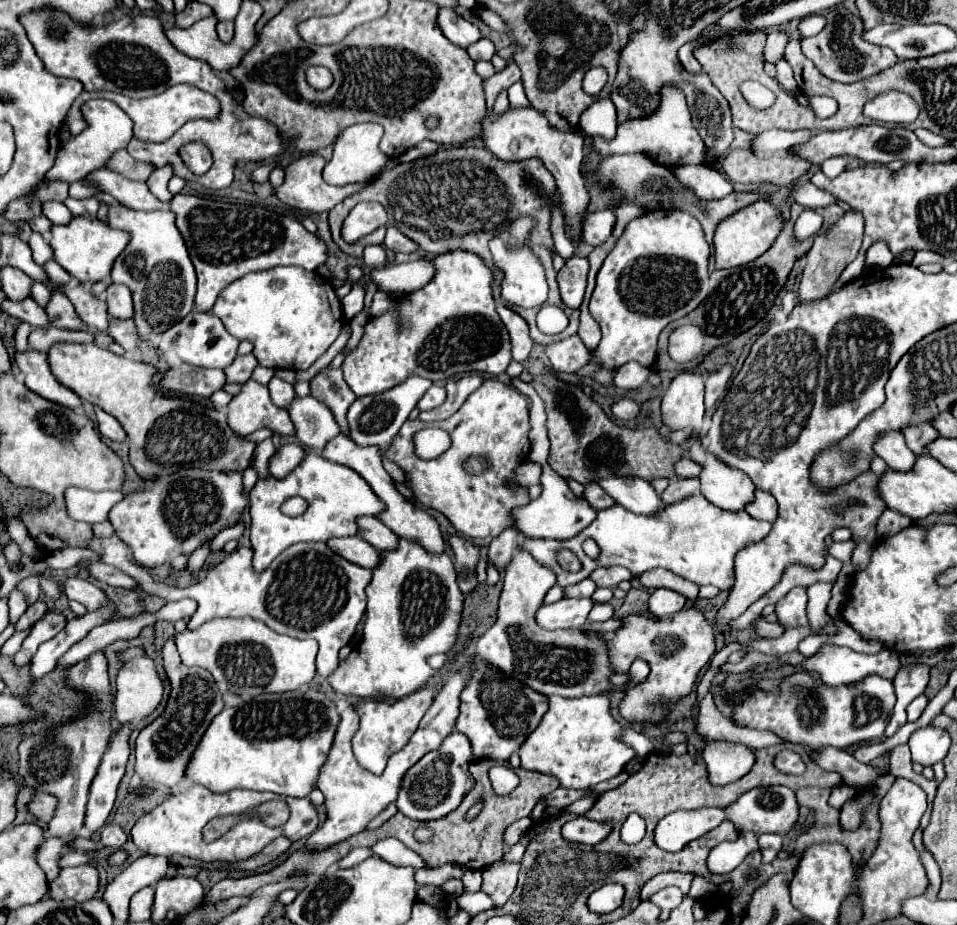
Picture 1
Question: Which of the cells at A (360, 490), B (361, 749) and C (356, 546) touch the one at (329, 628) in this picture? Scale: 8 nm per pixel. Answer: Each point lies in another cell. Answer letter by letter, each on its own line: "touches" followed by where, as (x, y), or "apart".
A: touches (280, 553)
B: apart
C: touches (347, 559)

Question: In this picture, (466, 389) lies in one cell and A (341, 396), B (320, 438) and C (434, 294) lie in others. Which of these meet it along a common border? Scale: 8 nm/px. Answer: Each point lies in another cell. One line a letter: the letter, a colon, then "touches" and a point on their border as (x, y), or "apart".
A: apart
B: apart
C: touches (465, 373)

